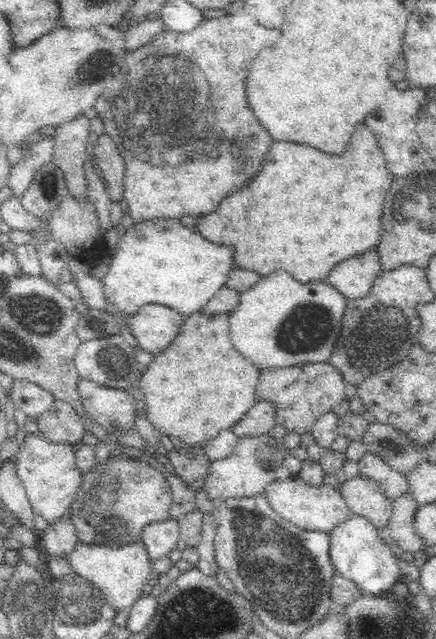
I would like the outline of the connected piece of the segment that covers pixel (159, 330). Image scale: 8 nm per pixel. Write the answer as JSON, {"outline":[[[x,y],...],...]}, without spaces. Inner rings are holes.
{"outline":[[[160,303],[140,307],[130,322],[132,334],[146,352],[157,354],[178,336],[184,316]]]}

